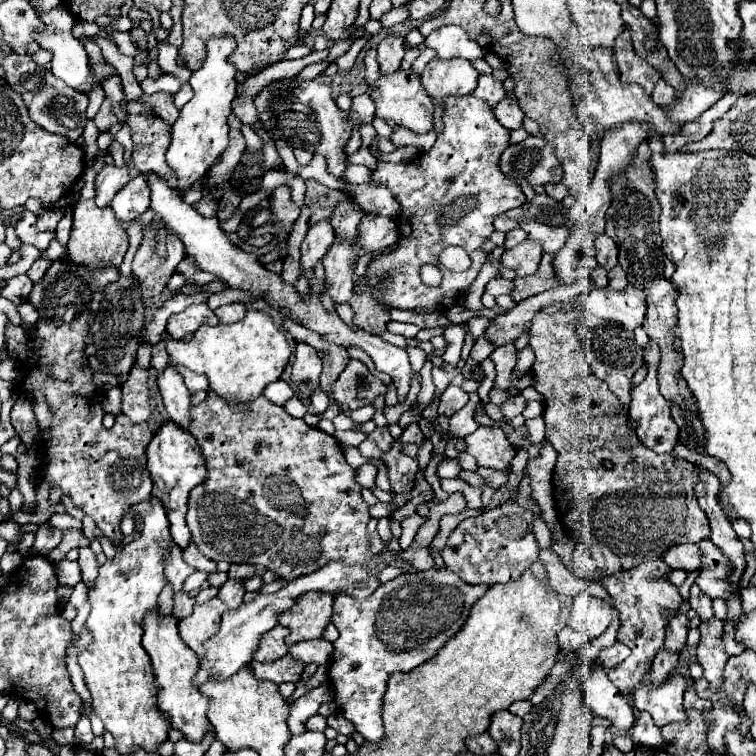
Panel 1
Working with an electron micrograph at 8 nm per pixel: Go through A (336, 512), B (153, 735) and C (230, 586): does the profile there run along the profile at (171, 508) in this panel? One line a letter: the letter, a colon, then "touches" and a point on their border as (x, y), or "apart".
A: touches (198, 484)
B: touches (165, 514)
C: apart

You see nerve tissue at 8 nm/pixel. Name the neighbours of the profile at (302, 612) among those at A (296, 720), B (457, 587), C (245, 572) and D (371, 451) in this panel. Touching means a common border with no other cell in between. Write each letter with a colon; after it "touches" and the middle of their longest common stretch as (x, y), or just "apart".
A: apart
B: touches (331, 608)
C: apart
D: apart

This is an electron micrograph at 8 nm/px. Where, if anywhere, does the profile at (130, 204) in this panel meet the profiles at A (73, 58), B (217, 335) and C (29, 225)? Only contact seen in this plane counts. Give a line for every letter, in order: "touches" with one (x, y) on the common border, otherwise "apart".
A: apart
B: apart
C: apart

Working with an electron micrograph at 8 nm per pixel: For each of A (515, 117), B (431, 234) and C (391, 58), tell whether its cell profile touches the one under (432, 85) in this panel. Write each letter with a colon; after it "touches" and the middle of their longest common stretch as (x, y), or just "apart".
A: apart
B: touches (457, 96)
C: apart

